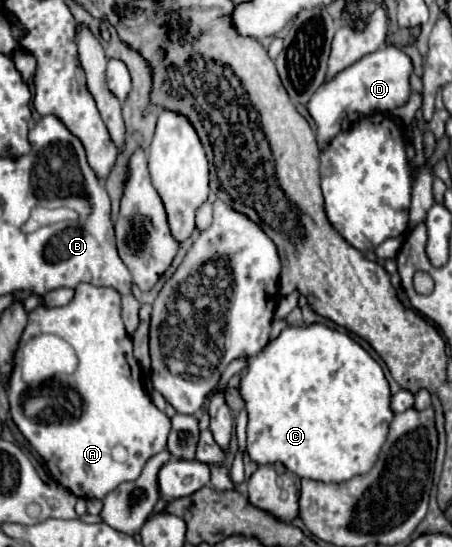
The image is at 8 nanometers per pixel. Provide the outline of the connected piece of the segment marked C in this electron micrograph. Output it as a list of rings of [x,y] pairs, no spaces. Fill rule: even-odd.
[[[319,322],[287,326],[261,352],[249,356],[239,392],[249,414],[247,454],[251,460],[283,462],[297,476],[321,482],[343,482],[365,474],[375,464],[393,418],[391,392],[381,366],[353,338]]]

